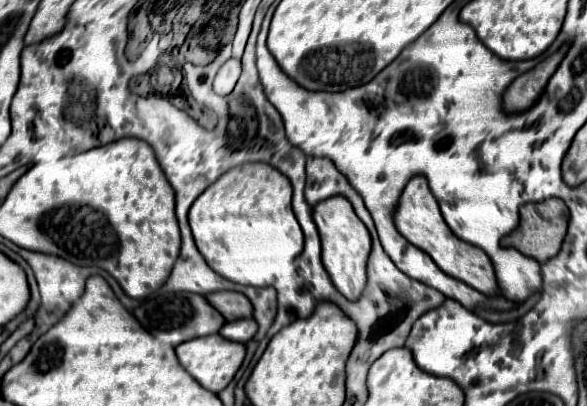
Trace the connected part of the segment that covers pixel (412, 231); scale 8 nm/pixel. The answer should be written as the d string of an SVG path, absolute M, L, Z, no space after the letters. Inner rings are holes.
M413 176L409 180L409 184L405 186L405 190L403 190L403 194L397 202L397 208L393 212L393 222L399 230L399 234L403 238L407 238L413 246L427 252L433 258L433 262L445 274L473 286L475 290L479 290L483 294L491 294L491 296L497 294L497 282L495 282L495 274L493 274L493 266L491 266L489 256L483 250L459 240L449 230L449 226L445 224L443 214L439 210L439 204L437 204L435 196L429 190L429 184L427 184L425 176Z

